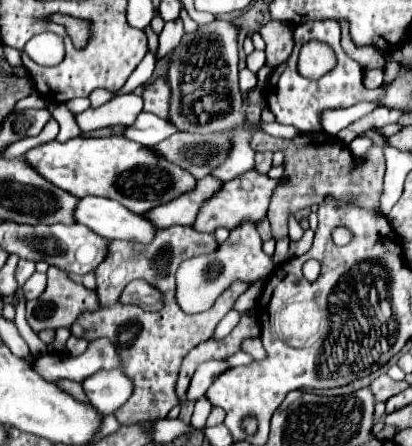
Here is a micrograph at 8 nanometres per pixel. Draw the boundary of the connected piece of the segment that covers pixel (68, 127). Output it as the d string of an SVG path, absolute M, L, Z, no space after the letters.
M52 103L47 106L47 109L59 123L59 136L57 136L59 142L67 142L69 138L75 138L81 134L81 128L75 120L75 114L67 108L65 103Z

